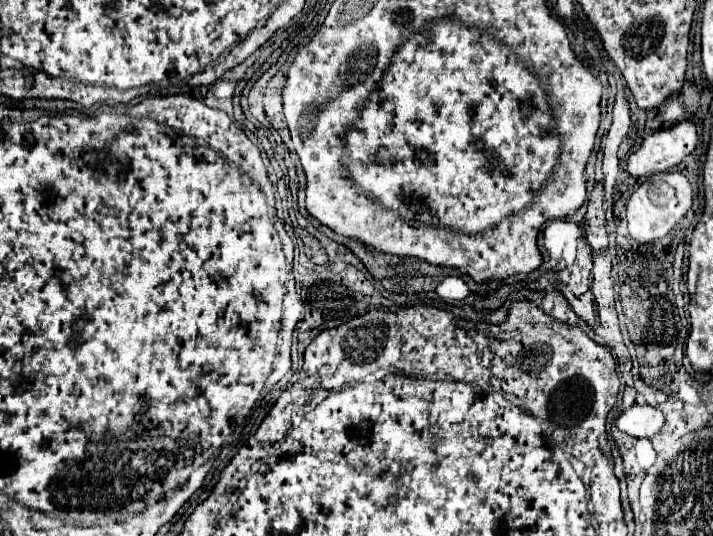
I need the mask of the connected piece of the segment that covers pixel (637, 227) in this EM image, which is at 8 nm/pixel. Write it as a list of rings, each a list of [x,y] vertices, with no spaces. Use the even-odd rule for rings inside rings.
[[[658,172],[650,178],[646,178],[638,190],[630,196],[630,202],[626,206],[628,216],[628,230],[630,236],[638,242],[654,242],[670,232],[672,226],[676,226],[684,214],[692,206],[692,186],[688,178],[680,172]]]

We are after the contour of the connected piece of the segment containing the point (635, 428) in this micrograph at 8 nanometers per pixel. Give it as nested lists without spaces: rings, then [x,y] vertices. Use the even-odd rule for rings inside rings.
[[[634,402],[618,416],[616,422],[618,422],[618,430],[628,436],[652,438],[662,428],[664,414],[646,402]]]

